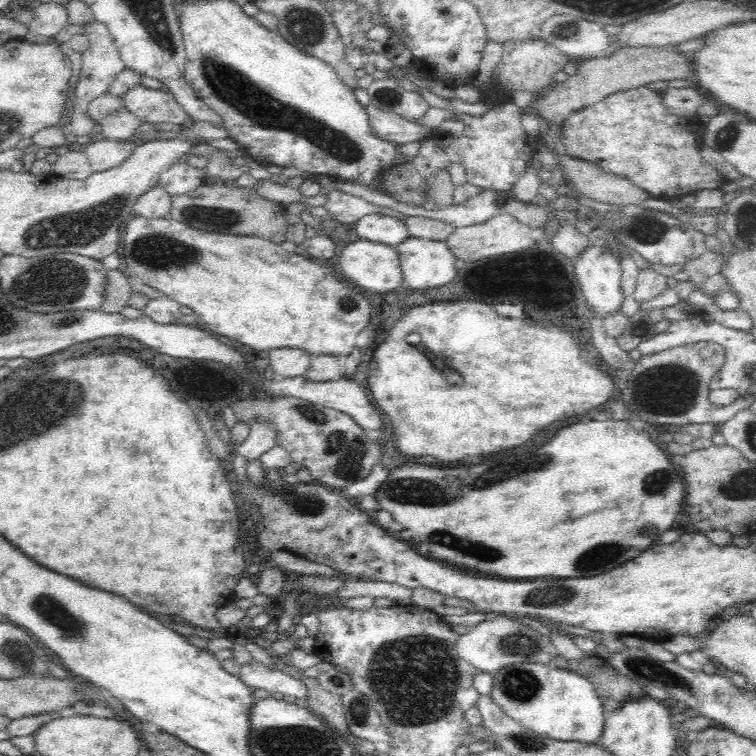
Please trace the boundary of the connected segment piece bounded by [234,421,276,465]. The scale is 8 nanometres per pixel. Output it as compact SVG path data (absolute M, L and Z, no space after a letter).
M252 423L249 427L250 434L243 443L235 446L234 454L238 454L246 458L246 463L260 462L263 454L266 454L274 446L274 438L276 433L274 429L262 423Z

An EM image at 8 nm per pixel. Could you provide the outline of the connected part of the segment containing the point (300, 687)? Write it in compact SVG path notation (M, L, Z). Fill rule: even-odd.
M253 659L248 664L242 665L237 678L248 688L265 690L273 696L291 700L307 696L307 686L300 679L292 678Z

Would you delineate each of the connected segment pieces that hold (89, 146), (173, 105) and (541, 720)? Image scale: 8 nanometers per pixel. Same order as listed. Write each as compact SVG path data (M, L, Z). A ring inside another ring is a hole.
M93 138L82 146L82 150L88 157L92 173L100 173L123 164L136 147L130 140L116 142L104 138Z
M143 83L136 84L122 98L122 106L142 123L177 124L192 122L177 98L167 90L154 90Z
M518 663L506 666L493 676L491 697L524 729L552 740L589 745L596 745L602 736L607 714L604 714L603 703L595 687L581 675L553 665Z

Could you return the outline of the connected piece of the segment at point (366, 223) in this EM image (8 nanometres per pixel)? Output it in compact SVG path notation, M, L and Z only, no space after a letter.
M370 212L353 225L358 236L369 242L396 248L409 238L404 221L392 213Z

